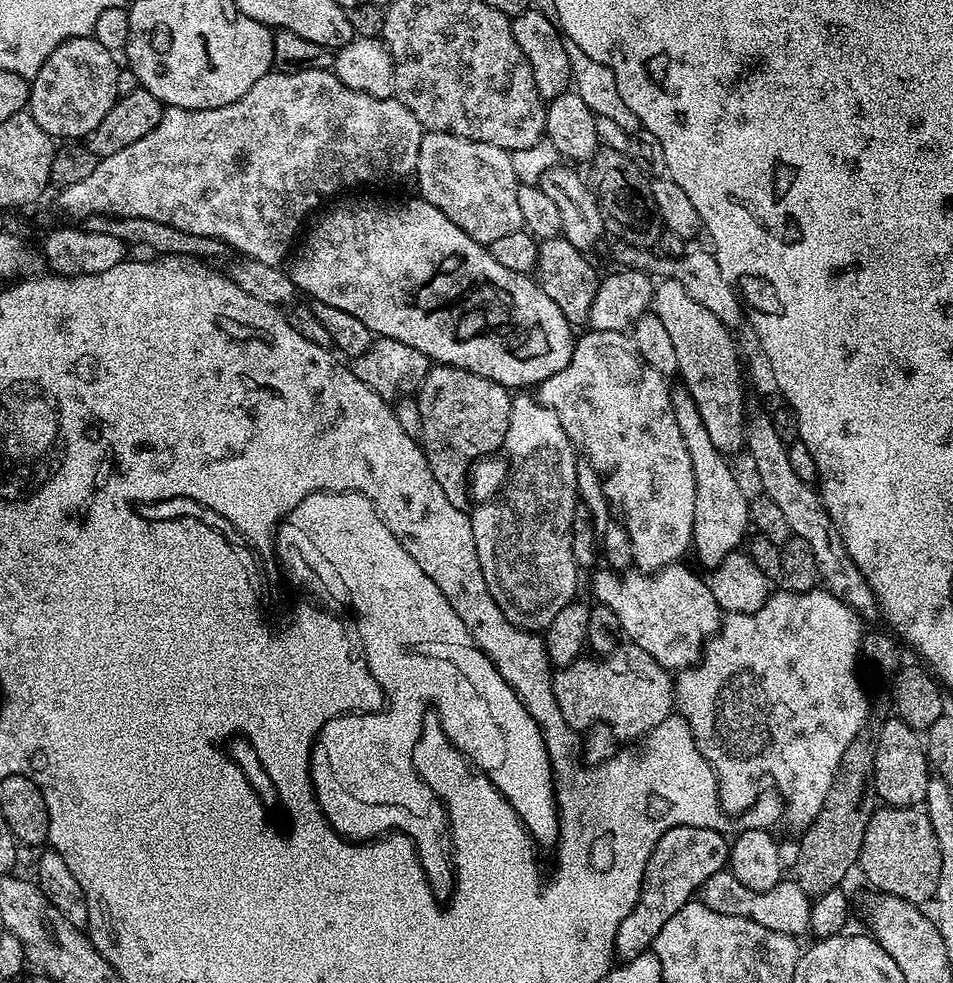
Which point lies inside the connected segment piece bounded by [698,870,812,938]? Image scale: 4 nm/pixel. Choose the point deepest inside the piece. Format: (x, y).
(785, 908)

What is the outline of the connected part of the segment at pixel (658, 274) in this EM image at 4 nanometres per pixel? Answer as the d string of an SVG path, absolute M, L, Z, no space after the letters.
M621 243L616 256L621 260L625 269L640 269L656 278L670 278L674 282L679 282L682 290L694 298L694 302L706 306L714 318L718 318L723 324L735 326L742 320L742 301L735 288L726 282L722 269L719 268L715 255L707 247L685 250L680 256L665 258L652 250L636 248L633 244Z

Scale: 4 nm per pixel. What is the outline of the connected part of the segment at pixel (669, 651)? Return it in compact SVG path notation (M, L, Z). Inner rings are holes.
M677 562L649 572L608 570L610 572L593 571L591 573L593 574L592 592L597 596L595 599L616 612L620 623L619 631L628 635L627 639L631 643L646 650L646 654L650 654L654 662L658 662L663 668L669 670L691 668L700 659L704 645L710 637L720 631L722 619L722 609L714 598L714 594L709 590L707 579L700 577L699 580L690 569L683 568L682 565L683 563Z

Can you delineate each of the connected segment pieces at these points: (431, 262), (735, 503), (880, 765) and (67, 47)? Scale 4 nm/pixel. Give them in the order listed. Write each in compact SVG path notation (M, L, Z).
M422 198L408 200L404 205L400 204L375 204L372 200L348 200L345 204L336 204L312 229L304 241L299 241L286 271L295 282L301 293L309 292L313 301L330 306L338 306L338 310L346 310L346 314L354 314L354 318L362 318L366 326L377 337L389 336L398 342L406 342L406 346L414 346L414 350L422 350L422 354L428 356L429 361L438 364L453 364L456 368L465 368L474 374L482 374L494 382L509 390L524 390L527 384L539 386L546 378L558 374L572 360L572 345L574 343L573 325L566 322L562 310L540 289L531 275L514 270L506 270L499 262L488 253L485 245L474 242L470 234L458 230L442 210L430 206Z
M692 422L692 425L684 428L684 441L686 450L690 450L690 460L694 462L696 483L692 544L697 558L702 563L715 566L721 564L731 552L737 551L745 543L750 532L750 500L747 495L744 497L731 466L724 461L727 460L725 453L719 452L714 442L710 442L710 434L706 434L706 430L700 427L699 423Z
M889 718L883 722L874 757L875 795L890 807L915 808L928 799L929 779L928 753L921 733L898 718Z
M95 35L63 40L54 54L42 62L38 74L31 77L27 111L34 122L60 142L80 142L87 138L94 126L110 114L121 95L120 68L116 60L114 53L106 50Z

